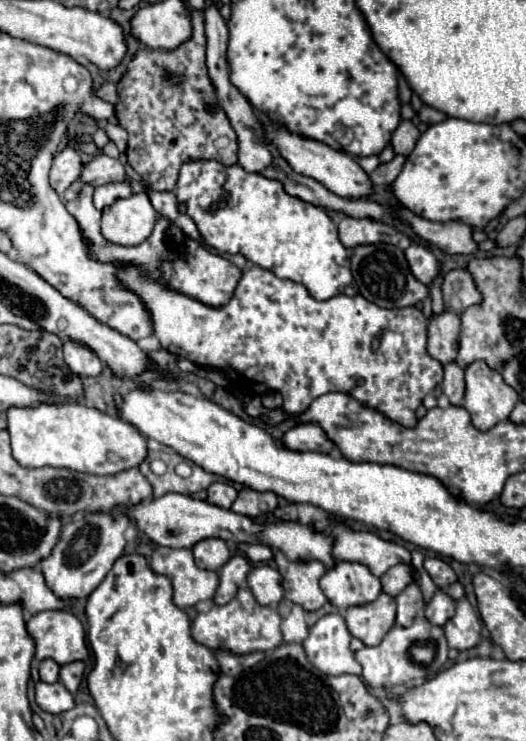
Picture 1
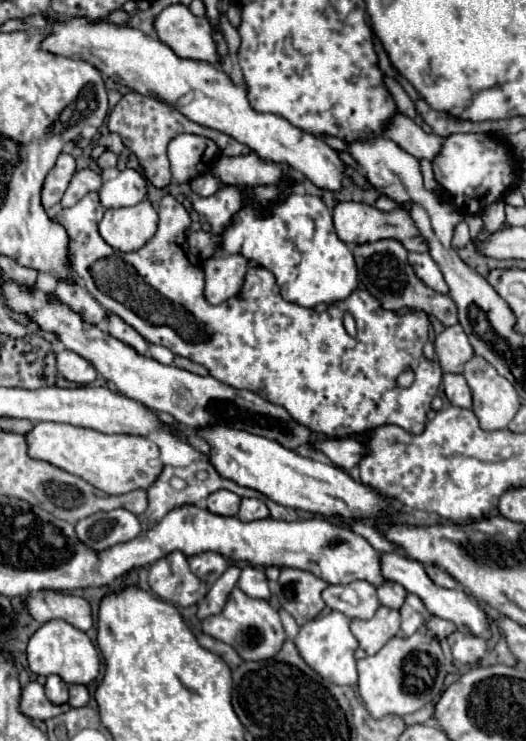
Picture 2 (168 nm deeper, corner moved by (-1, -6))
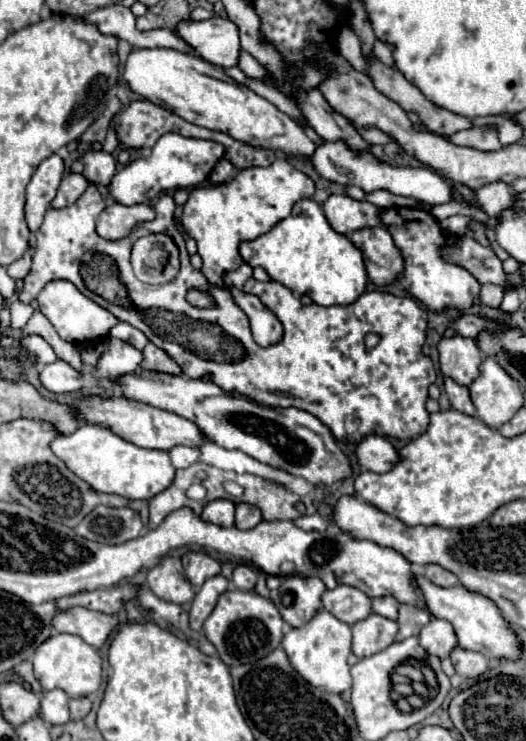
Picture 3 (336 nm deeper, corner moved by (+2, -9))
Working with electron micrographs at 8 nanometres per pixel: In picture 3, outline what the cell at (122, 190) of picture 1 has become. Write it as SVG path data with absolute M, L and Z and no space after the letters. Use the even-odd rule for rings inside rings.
M165 134L153 146L151 158L139 158L135 162L129 162L123 170L119 170L113 176L109 184L109 196L123 206L133 206L133 204L149 204L163 190L195 188L207 180L213 166L223 158L223 152L225 150L219 142L185 138L179 134Z

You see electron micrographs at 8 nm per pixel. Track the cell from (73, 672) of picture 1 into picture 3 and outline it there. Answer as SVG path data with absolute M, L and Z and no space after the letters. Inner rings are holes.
M71 698L69 700L71 706L71 720L79 720L83 716L87 716L87 712L91 710L91 700L89 698Z

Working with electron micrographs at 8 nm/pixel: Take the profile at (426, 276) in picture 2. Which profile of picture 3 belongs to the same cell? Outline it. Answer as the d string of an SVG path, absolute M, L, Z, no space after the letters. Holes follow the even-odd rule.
M387 208L383 212L385 228L391 232L395 244L403 252L405 260L405 272L401 278L401 286L405 290L421 300L429 310L441 312L445 308L469 308L479 298L479 282L461 266L449 264L441 258L439 252L439 238L445 238L437 218L431 216L431 212L425 212L421 208Z

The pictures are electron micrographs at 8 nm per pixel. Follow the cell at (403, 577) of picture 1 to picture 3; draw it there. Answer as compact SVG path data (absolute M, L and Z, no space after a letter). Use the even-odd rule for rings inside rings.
M381 596L381 598L373 600L373 612L381 614L385 618L397 620L397 608L399 608L399 602L393 596Z

